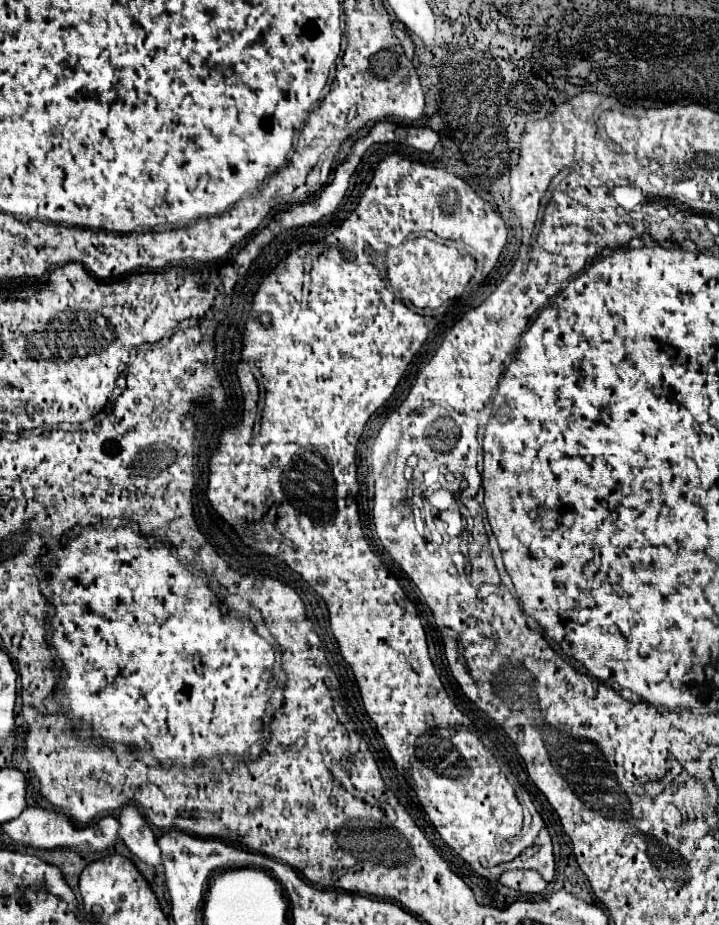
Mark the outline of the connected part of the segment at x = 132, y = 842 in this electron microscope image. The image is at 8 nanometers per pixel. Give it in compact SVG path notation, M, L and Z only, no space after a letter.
M134 804L124 806L118 820L120 820L118 834L124 840L124 844L130 848L130 852L134 852L148 866L158 866L160 864L160 848L156 844L152 828L146 822L140 808Z

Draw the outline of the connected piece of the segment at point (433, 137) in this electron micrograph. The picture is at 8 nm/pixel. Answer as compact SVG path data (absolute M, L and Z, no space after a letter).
M427 126L413 127L412 130L412 146L413 148L423 151L432 152L436 142L440 140L440 135L436 134L434 130L430 130Z

